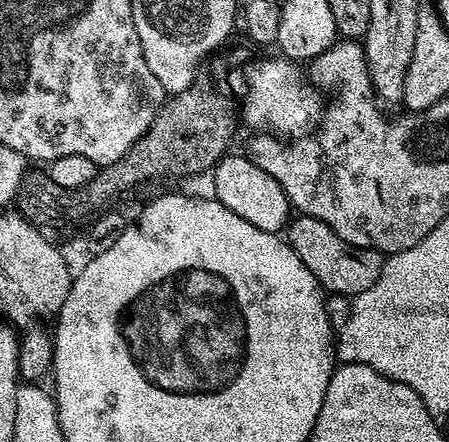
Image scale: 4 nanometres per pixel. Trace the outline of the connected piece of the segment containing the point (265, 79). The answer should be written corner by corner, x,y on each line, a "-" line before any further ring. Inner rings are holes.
284,56
276,57
248,67
249,87
245,90
245,103
240,103
239,114
244,125
246,122
250,126
250,131
276,134
282,140
292,140
306,132
316,131
323,113
323,94
316,86
303,81
303,70
298,63

